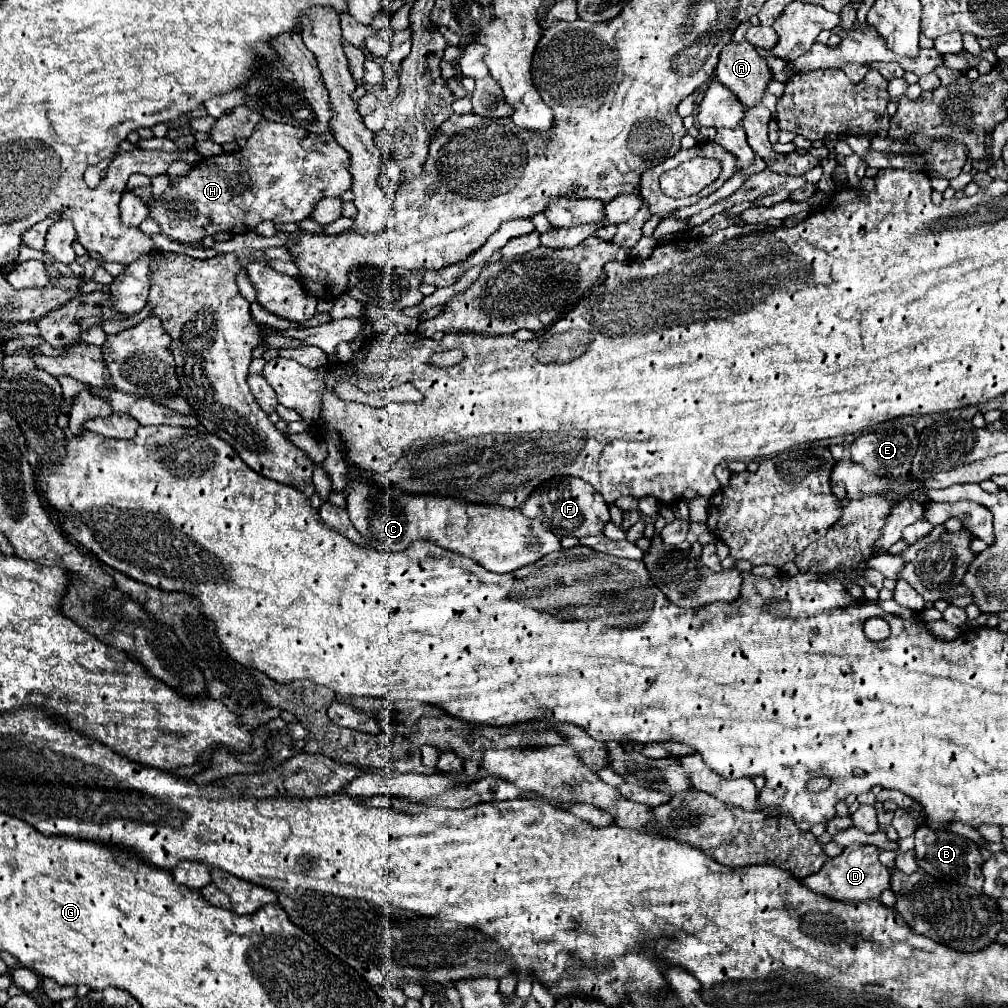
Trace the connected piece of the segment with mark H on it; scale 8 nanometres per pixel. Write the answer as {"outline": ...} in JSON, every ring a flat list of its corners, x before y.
{"outline":[[259,121,247,145,233,153,221,153,215,157,205,157,191,167,183,177,175,177,171,185,161,193,161,197,149,207,149,217,159,223,161,231,173,241,185,245,199,245,207,235,215,233,247,233,253,231,261,221,279,223,299,223,309,217,313,207,323,197,337,197,351,187,349,175,349,153,335,143,333,135,315,135,303,131,303,127,293,127,285,123]]}

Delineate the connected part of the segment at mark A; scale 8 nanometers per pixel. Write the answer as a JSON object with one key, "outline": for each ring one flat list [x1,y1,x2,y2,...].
{"outline":[[745,41,741,45,729,43,723,49,715,77,731,89,745,107,755,107,755,103,759,103,759,99,767,93,773,73,765,57,761,57,757,49]]}

